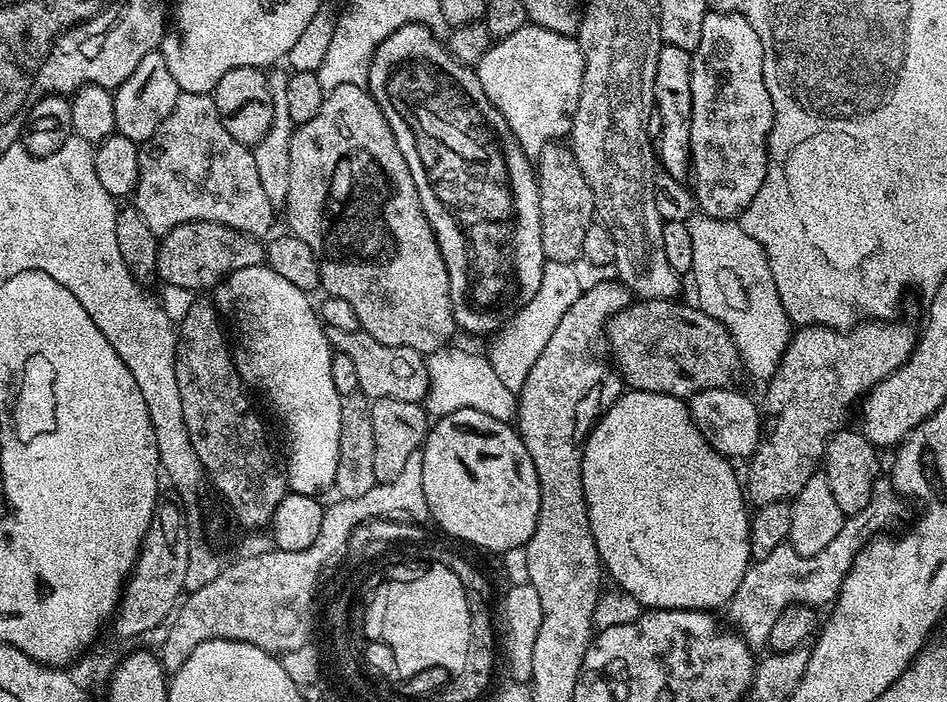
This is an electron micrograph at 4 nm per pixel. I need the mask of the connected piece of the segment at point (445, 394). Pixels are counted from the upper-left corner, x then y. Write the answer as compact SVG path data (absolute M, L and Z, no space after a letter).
M445 346L437 352L431 353L427 357L428 361L428 394L426 397L426 408L433 417L439 418L450 414L454 410L462 410L463 408L473 408L474 410L482 410L482 414L490 414L490 418L498 418L499 420L508 422L515 417L516 414L516 397L517 393L509 390L507 386L498 378L498 374L494 374L494 366L488 361L487 355L476 352L467 352L464 348L452 348L453 346Z

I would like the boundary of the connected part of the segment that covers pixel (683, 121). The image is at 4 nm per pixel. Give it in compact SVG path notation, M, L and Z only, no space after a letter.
M664 44L658 50L658 66L654 70L655 115L660 116L660 140L658 136L658 164L663 171L676 180L687 181L692 167L690 154L690 118L692 117L692 95L690 74L692 53L678 50L678 46Z

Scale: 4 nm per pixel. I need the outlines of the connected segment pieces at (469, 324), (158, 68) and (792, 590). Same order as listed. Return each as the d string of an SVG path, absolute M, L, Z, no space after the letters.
M407 24L394 34L390 34L376 47L374 58L368 67L368 93L378 102L394 138L398 142L398 150L402 150L402 158L406 158L406 166L410 166L410 178L414 178L414 186L418 190L418 198L422 202L422 210L430 222L432 232L440 247L442 258L446 262L446 274L450 278L450 302L452 313L456 319L457 329L468 332L497 331L515 313L520 305L530 302L538 292L538 282L542 282L542 266L544 251L542 250L542 222L540 221L540 191L536 185L536 173L533 161L522 150L522 146L514 138L506 118L486 98L486 90L482 90L482 82L478 78L475 67L458 62L449 53L445 41L433 34L424 24Z
M163 51L146 54L146 58L138 62L134 74L112 92L116 132L130 138L137 146L143 144L152 137L154 130L158 130L158 126L162 126L162 122L166 122L166 118L170 118L180 94L178 82L174 82L174 74L170 74L170 66L166 66Z
M877 479L870 502L866 510L857 516L845 519L842 530L838 530L836 540L813 556L799 556L792 548L791 543L785 542L778 546L766 558L749 563L742 582L738 582L738 590L728 601L726 613L732 621L731 627L739 631L749 648L762 649L770 638L770 630L778 614L792 604L806 604L810 608L819 609L820 604L831 605L840 592L842 582L854 562L856 553L864 547L865 543L873 539L874 534L880 534L883 528L888 528L900 516L905 501L901 499L891 479Z

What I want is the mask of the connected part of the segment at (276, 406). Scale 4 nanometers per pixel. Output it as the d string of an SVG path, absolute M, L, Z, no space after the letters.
M267 263L246 266L242 270L231 272L214 289L214 303L217 309L227 319L228 316L232 319L232 324L236 327L236 336L240 339L240 345L235 345L234 348L234 359L237 368L240 370L241 380L244 381L245 385L251 386L253 389L256 387L268 399L268 404L272 407L273 414L280 419L280 424L284 427L284 436L288 439L288 468L286 464L286 475L288 477L289 489L298 494L319 497L321 495L320 492L329 491L332 488L334 470L338 470L338 434L342 434L342 406L340 405L342 397L338 394L338 390L334 390L334 378L330 374L330 362L332 361L334 349L328 343L328 334L317 309L308 300L311 300L309 293L298 290L298 286L294 286L291 282L286 282L286 278L282 278L282 274L274 274L274 270L269 268Z

